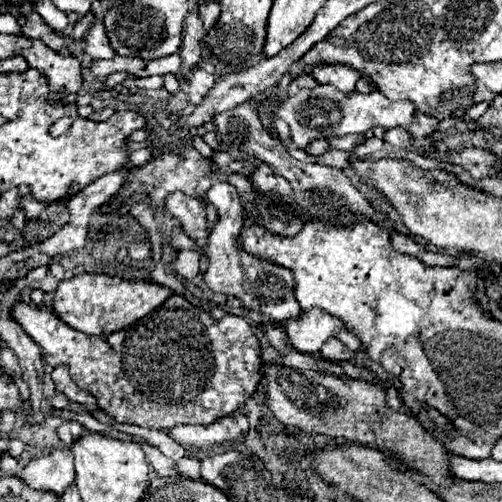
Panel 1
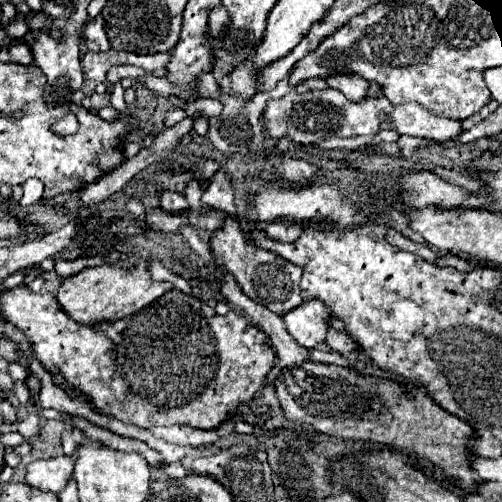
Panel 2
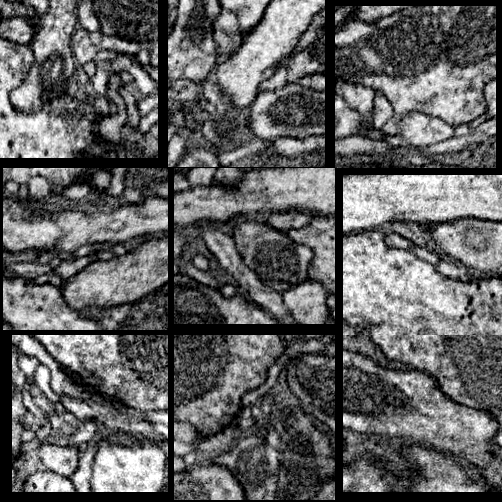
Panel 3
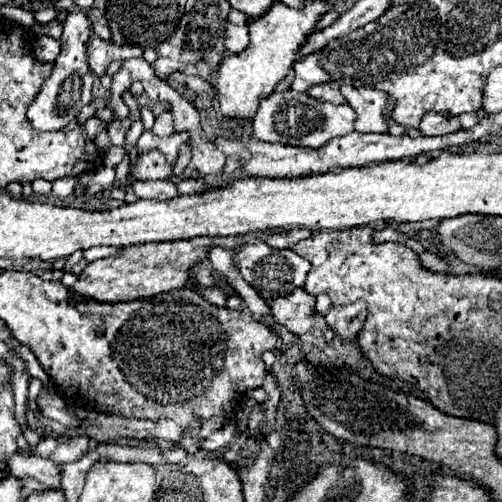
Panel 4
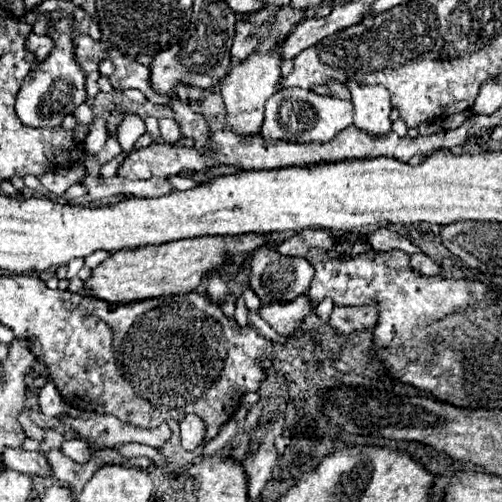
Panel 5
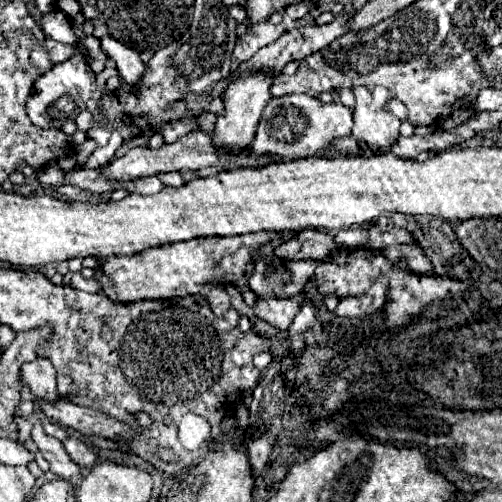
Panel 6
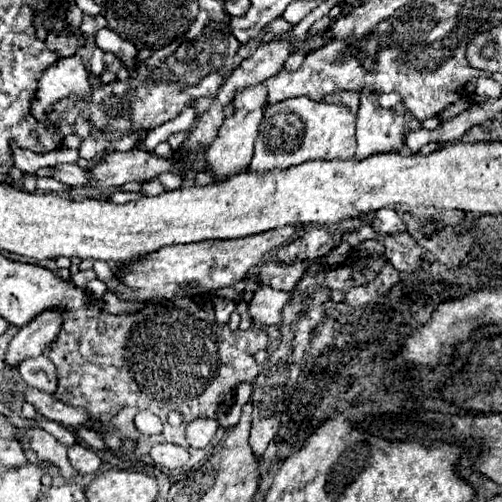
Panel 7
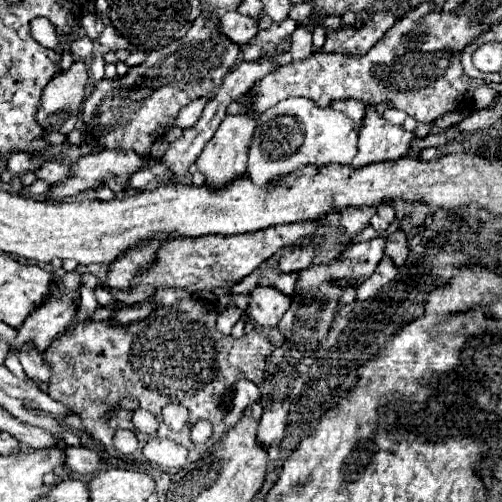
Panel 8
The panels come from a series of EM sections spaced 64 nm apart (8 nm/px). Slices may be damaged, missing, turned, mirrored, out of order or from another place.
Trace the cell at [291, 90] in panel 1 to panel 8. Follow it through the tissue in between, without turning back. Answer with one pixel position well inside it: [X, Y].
[355, 109]

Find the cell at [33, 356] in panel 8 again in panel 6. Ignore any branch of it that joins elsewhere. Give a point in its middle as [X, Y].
[39, 374]

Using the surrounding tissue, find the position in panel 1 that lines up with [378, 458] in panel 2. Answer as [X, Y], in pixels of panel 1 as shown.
[375, 460]

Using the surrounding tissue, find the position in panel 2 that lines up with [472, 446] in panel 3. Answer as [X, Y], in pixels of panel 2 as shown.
[463, 457]

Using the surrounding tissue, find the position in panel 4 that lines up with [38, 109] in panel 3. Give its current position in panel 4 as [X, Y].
[54, 124]

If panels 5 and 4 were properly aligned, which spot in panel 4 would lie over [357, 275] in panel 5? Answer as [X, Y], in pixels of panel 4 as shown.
[354, 268]

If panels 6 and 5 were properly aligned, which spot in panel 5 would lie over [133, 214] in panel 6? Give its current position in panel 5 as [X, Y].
[137, 214]

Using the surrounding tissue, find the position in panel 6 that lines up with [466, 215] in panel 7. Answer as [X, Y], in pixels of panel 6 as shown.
[461, 218]

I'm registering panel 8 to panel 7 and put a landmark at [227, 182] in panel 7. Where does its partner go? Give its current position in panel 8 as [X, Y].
[224, 177]

